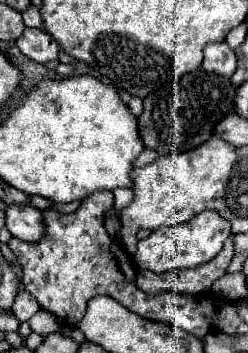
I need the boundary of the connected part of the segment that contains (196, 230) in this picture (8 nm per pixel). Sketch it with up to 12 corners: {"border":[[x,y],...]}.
{"border":[[216,210],[138,240],[136,266],[200,266],[232,238]]}

